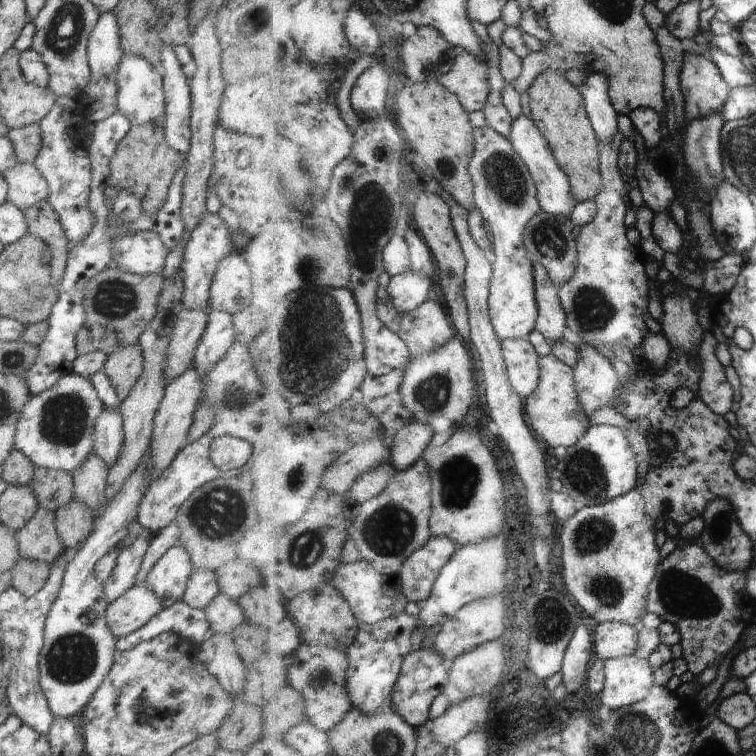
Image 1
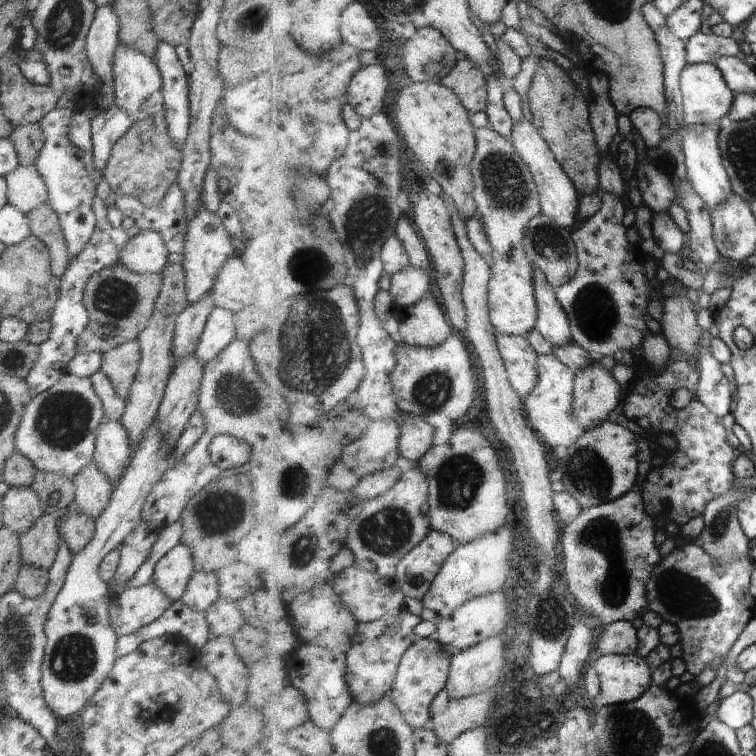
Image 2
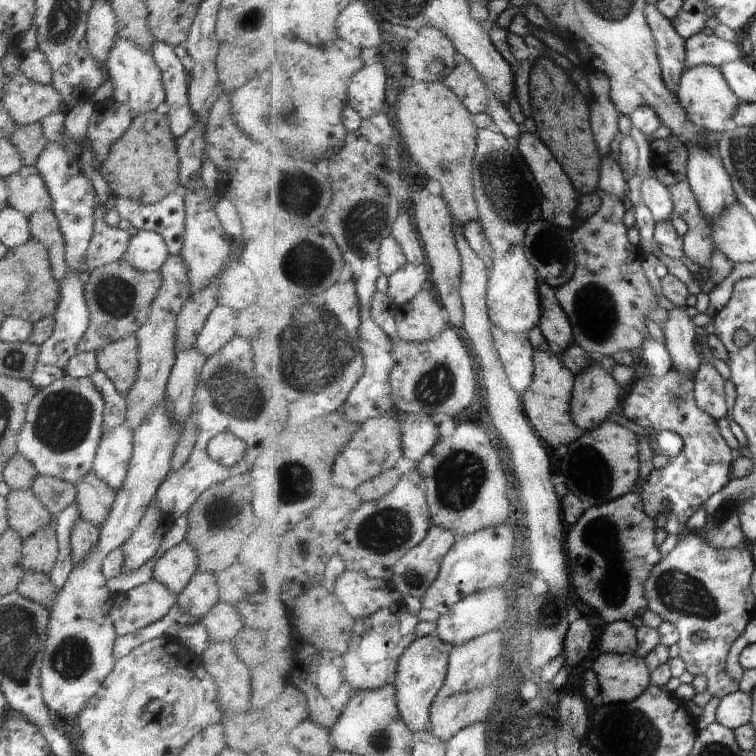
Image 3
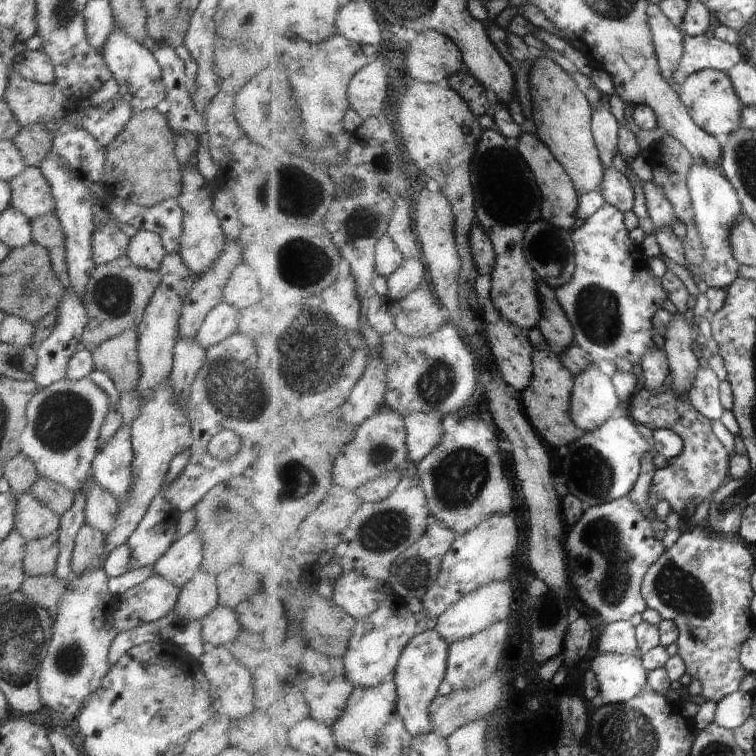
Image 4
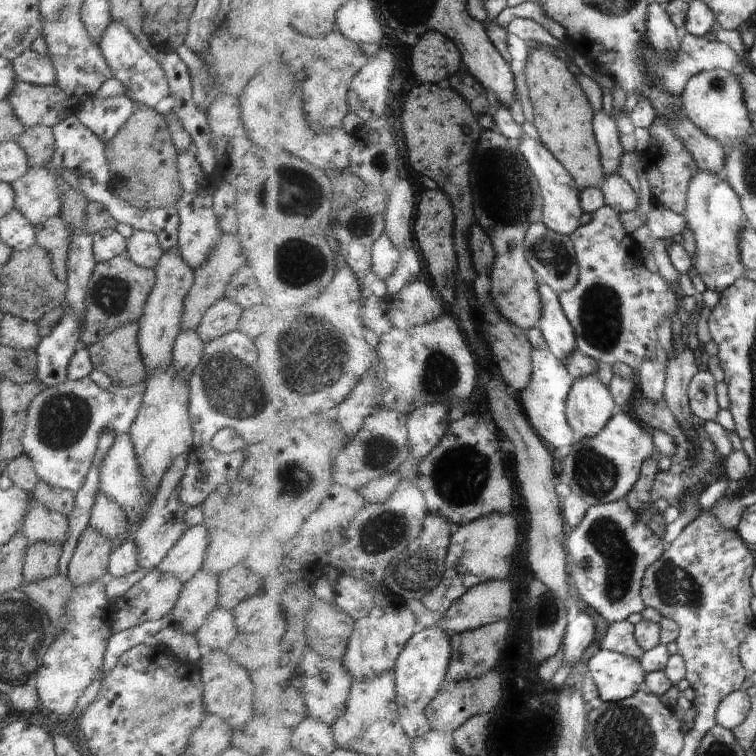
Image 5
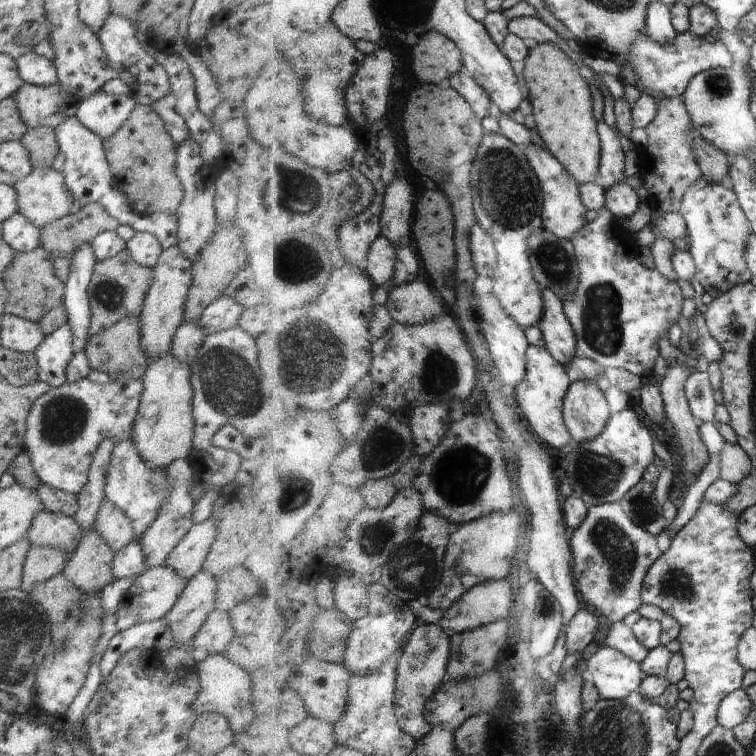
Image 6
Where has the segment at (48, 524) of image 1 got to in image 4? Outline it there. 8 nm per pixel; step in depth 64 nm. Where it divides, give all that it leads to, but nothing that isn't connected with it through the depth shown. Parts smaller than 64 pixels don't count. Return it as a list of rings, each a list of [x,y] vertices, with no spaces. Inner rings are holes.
[[[57,533],[28,540],[24,548],[24,574],[25,576],[54,575],[58,556],[60,554]]]

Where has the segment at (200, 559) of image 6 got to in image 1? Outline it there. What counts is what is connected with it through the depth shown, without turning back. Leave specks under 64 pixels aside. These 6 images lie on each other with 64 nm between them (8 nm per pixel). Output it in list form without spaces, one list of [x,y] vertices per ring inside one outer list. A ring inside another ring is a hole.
[[[178,544],[167,550],[155,562],[142,586],[152,590],[166,608],[182,601],[193,570],[190,555]]]

